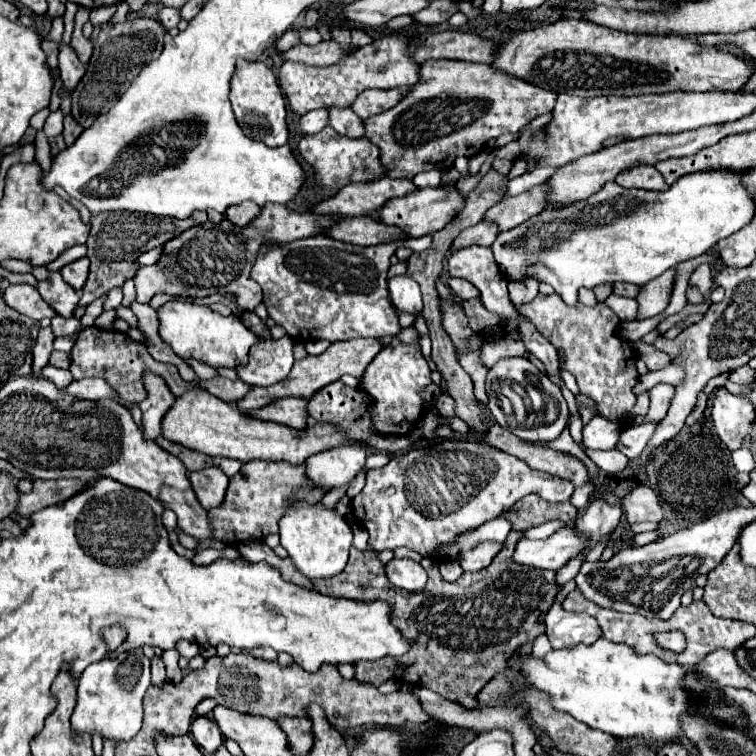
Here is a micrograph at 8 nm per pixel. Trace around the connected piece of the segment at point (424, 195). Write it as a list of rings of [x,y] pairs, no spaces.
[[[437,187],[437,189],[417,189],[405,197],[389,199],[379,211],[375,211],[373,219],[385,225],[399,227],[405,237],[423,237],[435,231],[441,231],[453,215],[463,207],[463,199],[457,195],[455,187]]]

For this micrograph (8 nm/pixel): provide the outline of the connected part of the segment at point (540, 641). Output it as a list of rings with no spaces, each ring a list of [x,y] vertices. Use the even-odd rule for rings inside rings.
[[[539,635],[535,641],[533,641],[533,657],[535,659],[543,659],[545,653],[549,653],[551,647],[549,647],[549,639],[545,635]]]

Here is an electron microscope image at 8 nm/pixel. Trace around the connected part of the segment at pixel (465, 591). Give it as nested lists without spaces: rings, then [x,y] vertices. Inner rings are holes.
[[[511,531],[505,547],[497,553],[491,565],[471,573],[465,571],[455,583],[447,583],[441,579],[437,563],[431,559],[425,559],[425,567],[429,573],[427,587],[423,591],[405,591],[399,587],[393,587],[385,575],[383,563],[377,559],[375,551],[369,547],[365,553],[351,549],[349,563],[341,575],[335,575],[333,579],[321,579],[321,583],[313,583],[319,593],[337,597],[337,599],[351,599],[351,601],[363,601],[371,603],[375,599],[385,601],[391,607],[391,623],[401,631],[405,641],[409,641],[411,649],[401,657],[383,657],[379,661],[357,661],[355,667],[355,681],[369,683],[379,687],[385,681],[399,681],[407,683],[409,687],[427,687],[431,691],[441,693],[443,697],[451,701],[461,701],[467,697],[475,697],[481,687],[493,679],[497,673],[503,673],[507,667],[509,657],[513,651],[517,651],[523,643],[529,639],[533,641],[539,633],[545,631],[545,627],[537,627],[537,615],[551,607],[553,599],[557,597],[557,587],[553,587],[553,571],[541,571],[525,565],[513,563],[513,547],[521,539],[521,531]]]

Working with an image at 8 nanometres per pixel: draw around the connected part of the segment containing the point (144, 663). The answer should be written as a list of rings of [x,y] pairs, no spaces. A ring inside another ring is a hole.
[[[125,653],[115,659],[101,659],[91,663],[79,679],[77,707],[71,715],[71,729],[75,735],[99,733],[103,741],[123,743],[137,735],[143,719],[143,695],[151,685],[151,661],[145,655]]]

